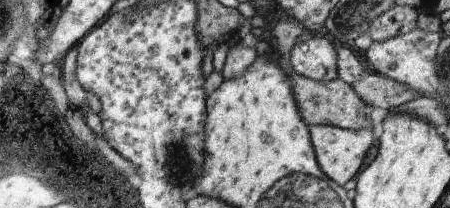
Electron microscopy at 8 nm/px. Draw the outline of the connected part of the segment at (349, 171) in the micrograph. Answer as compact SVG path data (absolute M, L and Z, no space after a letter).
M312 125L309 126L309 129L316 158L322 172L340 186L345 185L355 175L357 176L357 171L361 169L367 151L377 141L377 128L353 131L337 126Z

